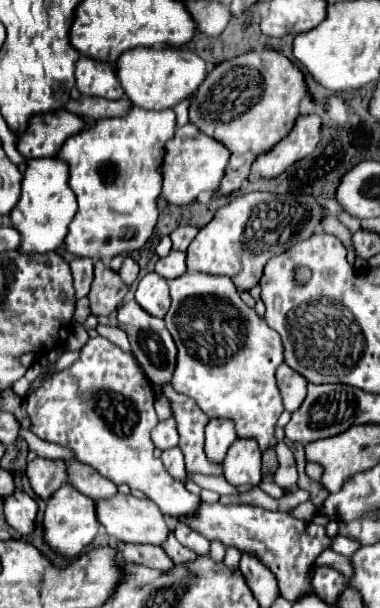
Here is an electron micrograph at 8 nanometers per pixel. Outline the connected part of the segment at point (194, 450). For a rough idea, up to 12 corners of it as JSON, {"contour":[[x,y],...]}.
{"contour":[[169,382],[161,390],[177,420],[187,472],[223,476],[203,450],[207,414]]}

